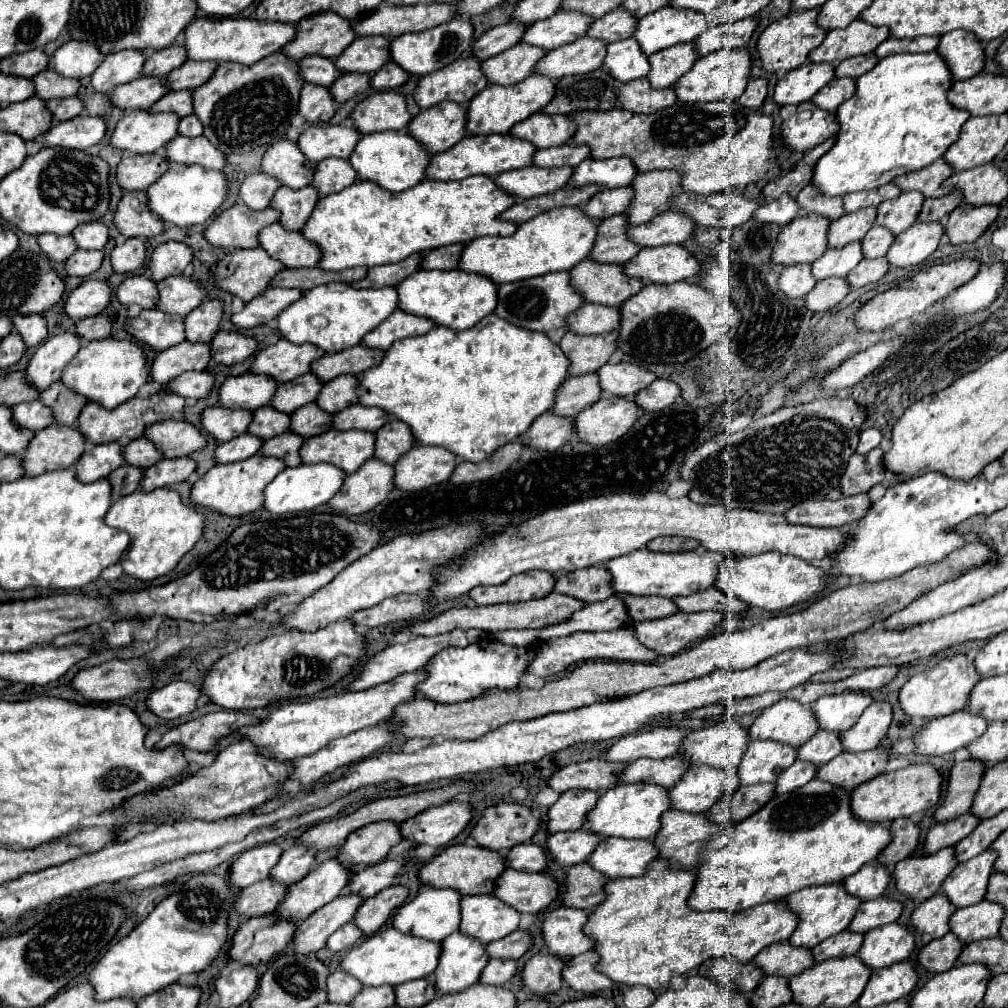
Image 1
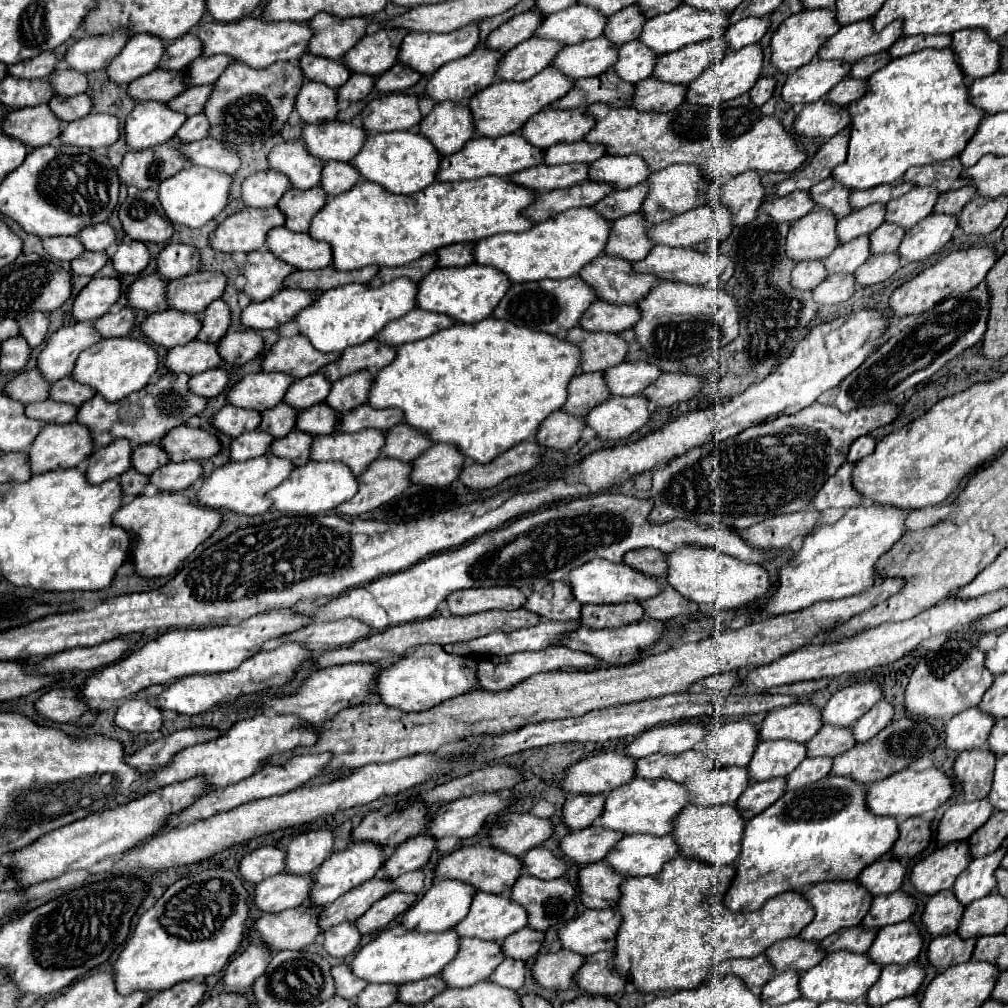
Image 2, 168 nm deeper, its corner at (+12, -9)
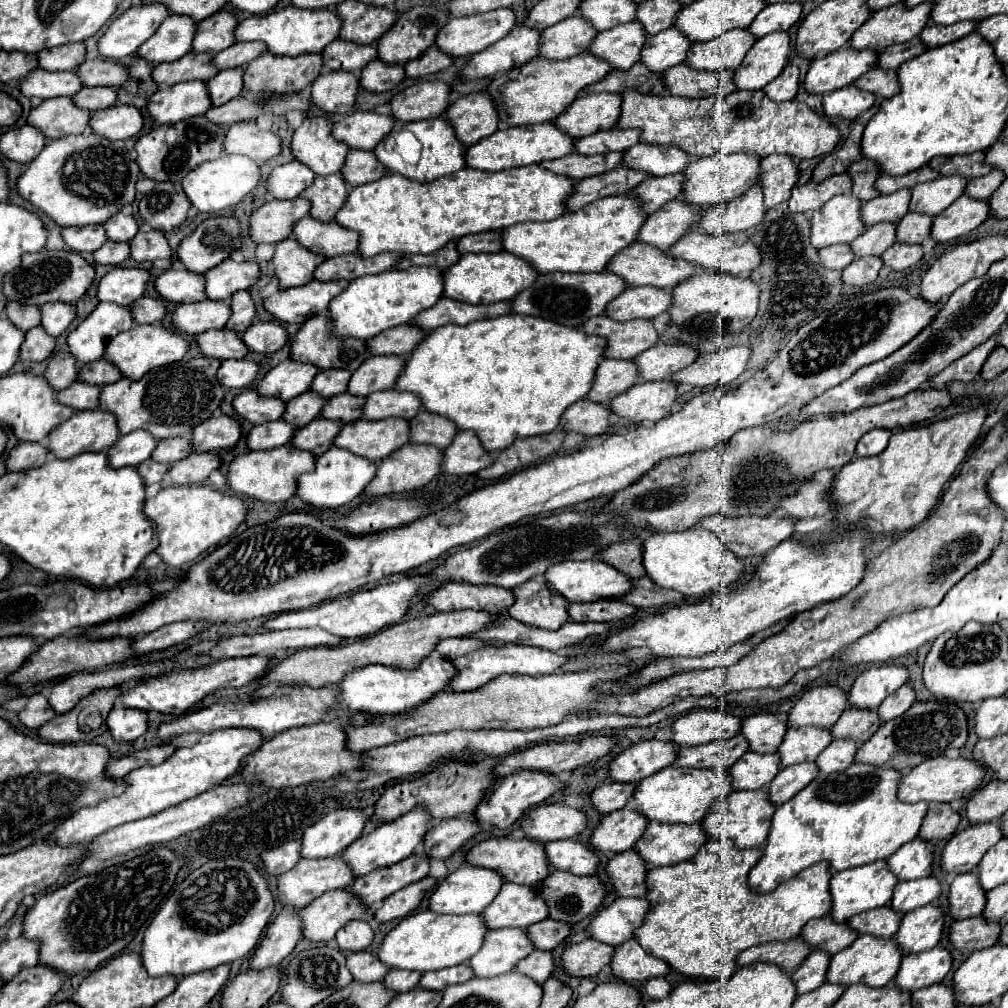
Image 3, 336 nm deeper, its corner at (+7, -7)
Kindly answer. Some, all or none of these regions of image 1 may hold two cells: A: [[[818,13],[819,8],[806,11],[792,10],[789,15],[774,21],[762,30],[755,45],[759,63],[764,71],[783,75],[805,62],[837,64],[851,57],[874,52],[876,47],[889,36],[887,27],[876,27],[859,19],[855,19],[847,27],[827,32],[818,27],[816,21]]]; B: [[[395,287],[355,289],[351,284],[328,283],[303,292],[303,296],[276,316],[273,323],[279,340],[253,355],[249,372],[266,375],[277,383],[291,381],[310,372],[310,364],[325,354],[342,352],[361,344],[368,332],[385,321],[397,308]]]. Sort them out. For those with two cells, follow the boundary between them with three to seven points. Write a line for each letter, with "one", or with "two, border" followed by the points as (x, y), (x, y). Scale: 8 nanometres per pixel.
A: two, border (827, 32), (823, 39), (807, 55), (807, 61)
B: two, border (279, 338), (285, 338), (297, 344), (310, 343), (325, 353)

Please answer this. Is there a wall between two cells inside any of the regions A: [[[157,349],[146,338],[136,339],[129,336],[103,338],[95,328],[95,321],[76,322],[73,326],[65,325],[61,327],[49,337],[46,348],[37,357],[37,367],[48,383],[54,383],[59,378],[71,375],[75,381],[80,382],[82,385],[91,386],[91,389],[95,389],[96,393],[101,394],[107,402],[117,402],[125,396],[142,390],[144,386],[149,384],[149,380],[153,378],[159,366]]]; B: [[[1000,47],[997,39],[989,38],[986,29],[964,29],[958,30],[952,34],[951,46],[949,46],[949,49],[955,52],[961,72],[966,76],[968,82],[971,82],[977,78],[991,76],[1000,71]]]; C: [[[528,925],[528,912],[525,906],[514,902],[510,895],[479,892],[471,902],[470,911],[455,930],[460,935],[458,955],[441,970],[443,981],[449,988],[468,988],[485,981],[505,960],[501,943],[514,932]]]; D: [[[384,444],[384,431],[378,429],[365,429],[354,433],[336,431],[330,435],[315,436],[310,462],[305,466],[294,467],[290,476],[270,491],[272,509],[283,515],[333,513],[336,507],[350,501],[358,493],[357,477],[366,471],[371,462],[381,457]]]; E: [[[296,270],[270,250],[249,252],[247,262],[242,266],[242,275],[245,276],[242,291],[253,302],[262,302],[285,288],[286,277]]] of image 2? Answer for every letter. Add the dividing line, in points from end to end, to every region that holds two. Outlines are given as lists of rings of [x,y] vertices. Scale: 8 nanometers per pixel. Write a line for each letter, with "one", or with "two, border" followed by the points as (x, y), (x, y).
A: two, border (103, 338), (86, 348), (77, 357), (71, 375)
B: one
C: two, border (461, 938), (466, 936), (478, 937), (482, 940), (494, 940), (500, 943)
D: two, border (310, 460), (333, 459), (342, 461), (356, 477)
E: one

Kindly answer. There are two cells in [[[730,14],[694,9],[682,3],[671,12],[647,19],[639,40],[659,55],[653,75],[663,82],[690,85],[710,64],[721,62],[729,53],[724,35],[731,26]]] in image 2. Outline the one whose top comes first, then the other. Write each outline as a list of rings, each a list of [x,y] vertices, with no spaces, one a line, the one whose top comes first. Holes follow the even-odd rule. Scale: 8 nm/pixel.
[[[680,4],[680,6],[649,18],[644,23],[639,40],[646,44],[651,51],[658,55],[674,52],[697,42],[708,39],[723,39],[730,25],[730,12],[709,12],[709,10],[694,9],[693,6]]]
[[[725,38],[708,39],[689,44],[688,46],[684,46],[684,48],[680,48],[678,51],[659,55],[653,75],[659,78],[659,80],[663,80],[663,82],[690,85],[694,79],[701,76],[703,70],[710,66],[710,64],[721,62],[726,57],[726,53],[729,53],[729,51]]]

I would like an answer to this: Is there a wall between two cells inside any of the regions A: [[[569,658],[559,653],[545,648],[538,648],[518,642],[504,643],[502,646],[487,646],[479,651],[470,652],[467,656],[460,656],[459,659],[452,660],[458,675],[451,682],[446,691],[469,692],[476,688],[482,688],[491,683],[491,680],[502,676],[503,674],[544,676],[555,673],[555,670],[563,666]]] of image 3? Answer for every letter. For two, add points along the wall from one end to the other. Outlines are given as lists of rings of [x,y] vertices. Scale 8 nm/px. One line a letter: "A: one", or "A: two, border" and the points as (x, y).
A: one

